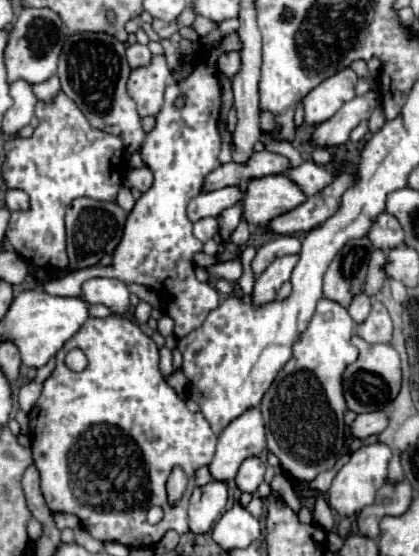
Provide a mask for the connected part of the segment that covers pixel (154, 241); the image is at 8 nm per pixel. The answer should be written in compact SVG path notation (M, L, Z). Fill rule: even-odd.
M227 34L225 40L221 40L221 44L213 50L207 52L205 64L197 64L195 70L179 84L171 84L165 90L165 102L157 114L157 124L155 128L145 136L145 144L141 148L141 158L145 162L145 166L153 172L153 186L141 194L141 198L135 202L133 210L127 216L125 222L125 230L121 236L121 242L117 244L115 252L113 252L113 264L111 266L99 266L95 270L77 270L77 272L69 272L63 278L53 278L53 280L45 280L43 288L45 292L49 292L51 296L81 296L81 286L85 280L89 278L97 278L97 276L105 276L105 278L117 278L125 284L143 284L155 292L161 292L165 302L165 314L169 318L173 318L175 328L173 334L175 338L183 338L189 332L193 332L195 328L199 328L205 322L205 316L219 306L219 292L215 286L211 284L203 284L195 278L195 264L193 264L193 256L197 252L203 250L203 242L197 240L193 236L193 222L187 218L187 204L191 198L195 198L201 190L203 190L203 182L205 176L219 168L219 152L221 152L221 142L219 142L219 130L217 130L217 118L219 118L219 80L217 80L217 56L221 52L231 52L231 50L241 50L241 42L237 38L237 34ZM177 102L183 102L183 108L177 108Z

